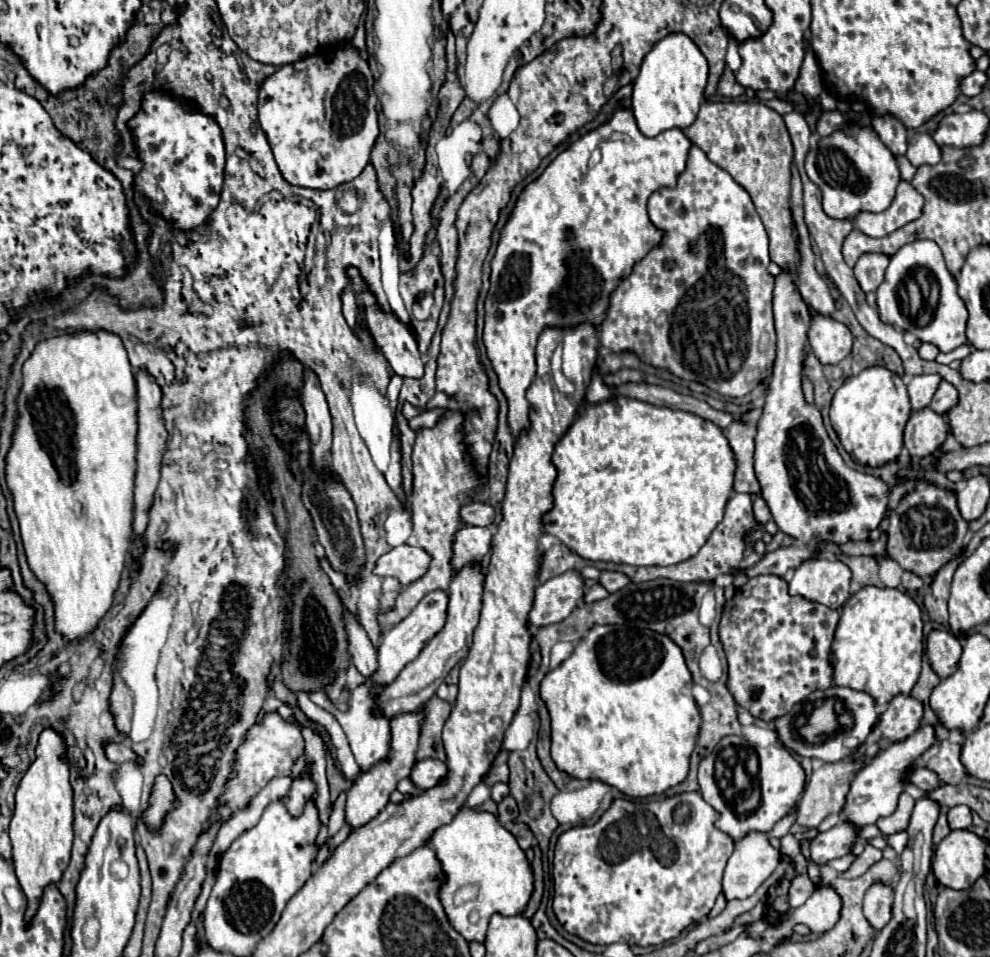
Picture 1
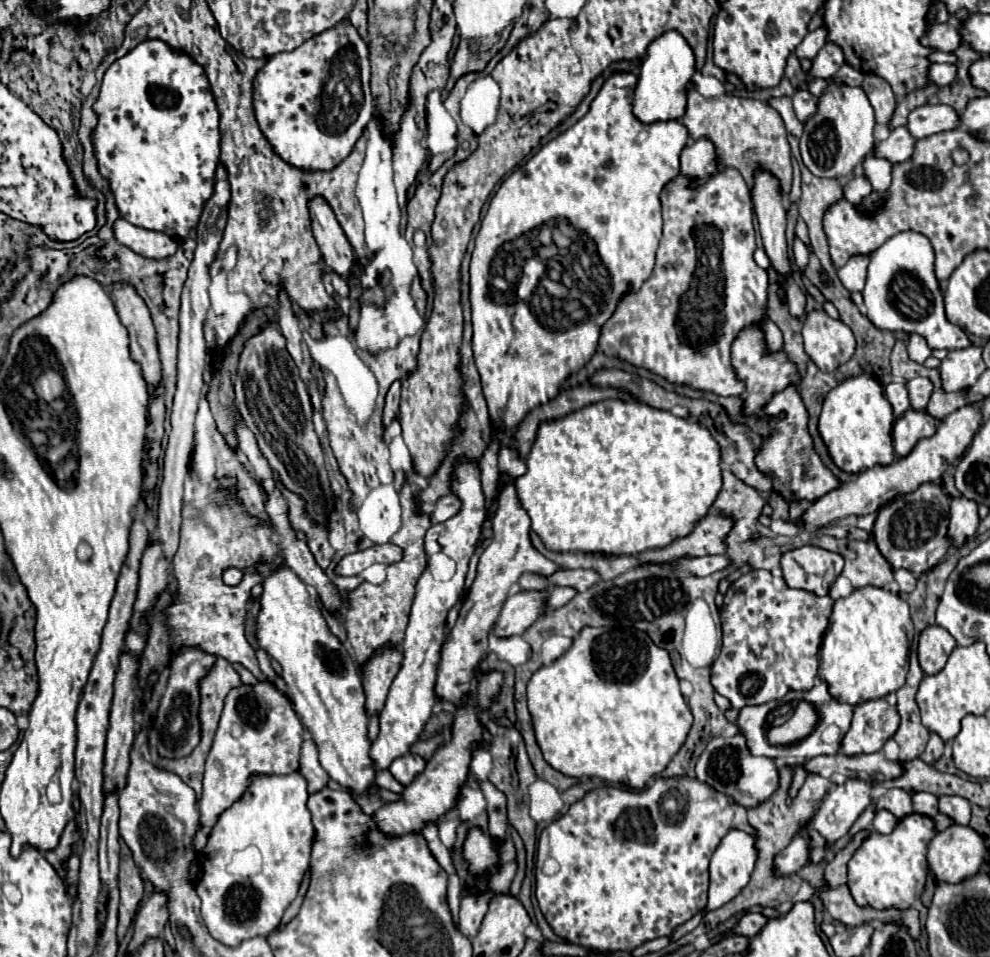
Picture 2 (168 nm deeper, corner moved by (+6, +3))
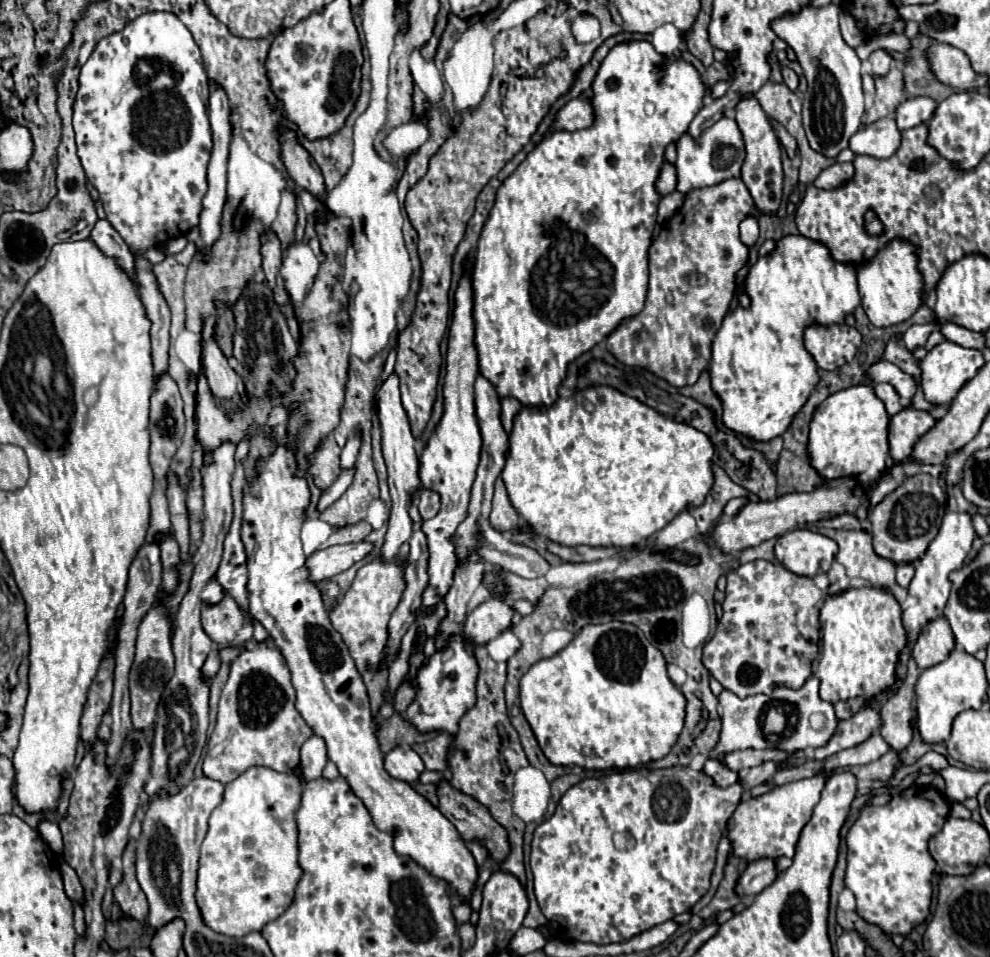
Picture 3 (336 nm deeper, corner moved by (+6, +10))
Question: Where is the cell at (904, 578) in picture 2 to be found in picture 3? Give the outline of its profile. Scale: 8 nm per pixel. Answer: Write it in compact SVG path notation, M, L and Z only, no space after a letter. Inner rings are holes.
M899 564L897 566L897 584L907 588L911 578L913 578L913 574L915 574L915 568L911 564Z

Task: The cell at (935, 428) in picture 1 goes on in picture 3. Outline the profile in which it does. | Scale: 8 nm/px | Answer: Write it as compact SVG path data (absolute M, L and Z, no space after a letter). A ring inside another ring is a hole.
M903 408L889 422L889 454L895 462L911 458L917 440L935 426L935 420L925 410Z

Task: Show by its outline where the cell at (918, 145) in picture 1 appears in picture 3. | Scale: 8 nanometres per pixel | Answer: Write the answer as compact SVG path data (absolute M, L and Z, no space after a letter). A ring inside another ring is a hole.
M887 116L873 124L861 126L859 132L851 136L849 148L855 154L867 154L873 158L889 158L899 148L899 140L901 140L901 134L895 120L893 116Z

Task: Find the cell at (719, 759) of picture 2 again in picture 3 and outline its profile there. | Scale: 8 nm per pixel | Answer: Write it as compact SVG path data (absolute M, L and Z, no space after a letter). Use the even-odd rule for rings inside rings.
M717 758L707 760L705 766L703 766L703 770L705 770L705 774L709 774L713 778L715 786L719 786L719 788L727 788L727 786L735 784L737 776L739 776L737 772L731 772L729 768L725 768Z

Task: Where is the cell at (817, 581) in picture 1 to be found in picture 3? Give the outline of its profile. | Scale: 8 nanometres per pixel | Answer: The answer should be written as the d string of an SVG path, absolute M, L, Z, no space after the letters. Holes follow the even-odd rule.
M807 528L791 530L777 538L775 556L791 572L799 576L817 576L829 572L837 554L837 544Z

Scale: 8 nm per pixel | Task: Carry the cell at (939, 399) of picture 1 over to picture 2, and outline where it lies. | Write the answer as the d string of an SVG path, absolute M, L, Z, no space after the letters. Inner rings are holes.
M915 377L911 381L907 381L909 387L909 399L911 399L911 407L917 411L925 411L931 393L933 393L933 383L927 377Z

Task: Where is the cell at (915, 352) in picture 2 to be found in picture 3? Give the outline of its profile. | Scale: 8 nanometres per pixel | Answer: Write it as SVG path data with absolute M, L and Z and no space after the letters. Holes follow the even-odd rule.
M935 322L935 324L923 324L923 326L919 326L919 324L909 326L905 334L903 334L905 346L907 346L909 350L913 350L915 346L923 346L925 340L927 340L927 336L929 336L933 330L937 330L937 328L939 328L937 322Z

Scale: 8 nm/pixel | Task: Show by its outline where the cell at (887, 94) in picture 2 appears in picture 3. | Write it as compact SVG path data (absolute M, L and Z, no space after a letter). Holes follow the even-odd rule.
M881 48L881 50L875 50L875 52L869 56L869 62L871 62L871 72L883 76L883 74L889 72L893 58L891 58L891 54L889 54L887 50Z

